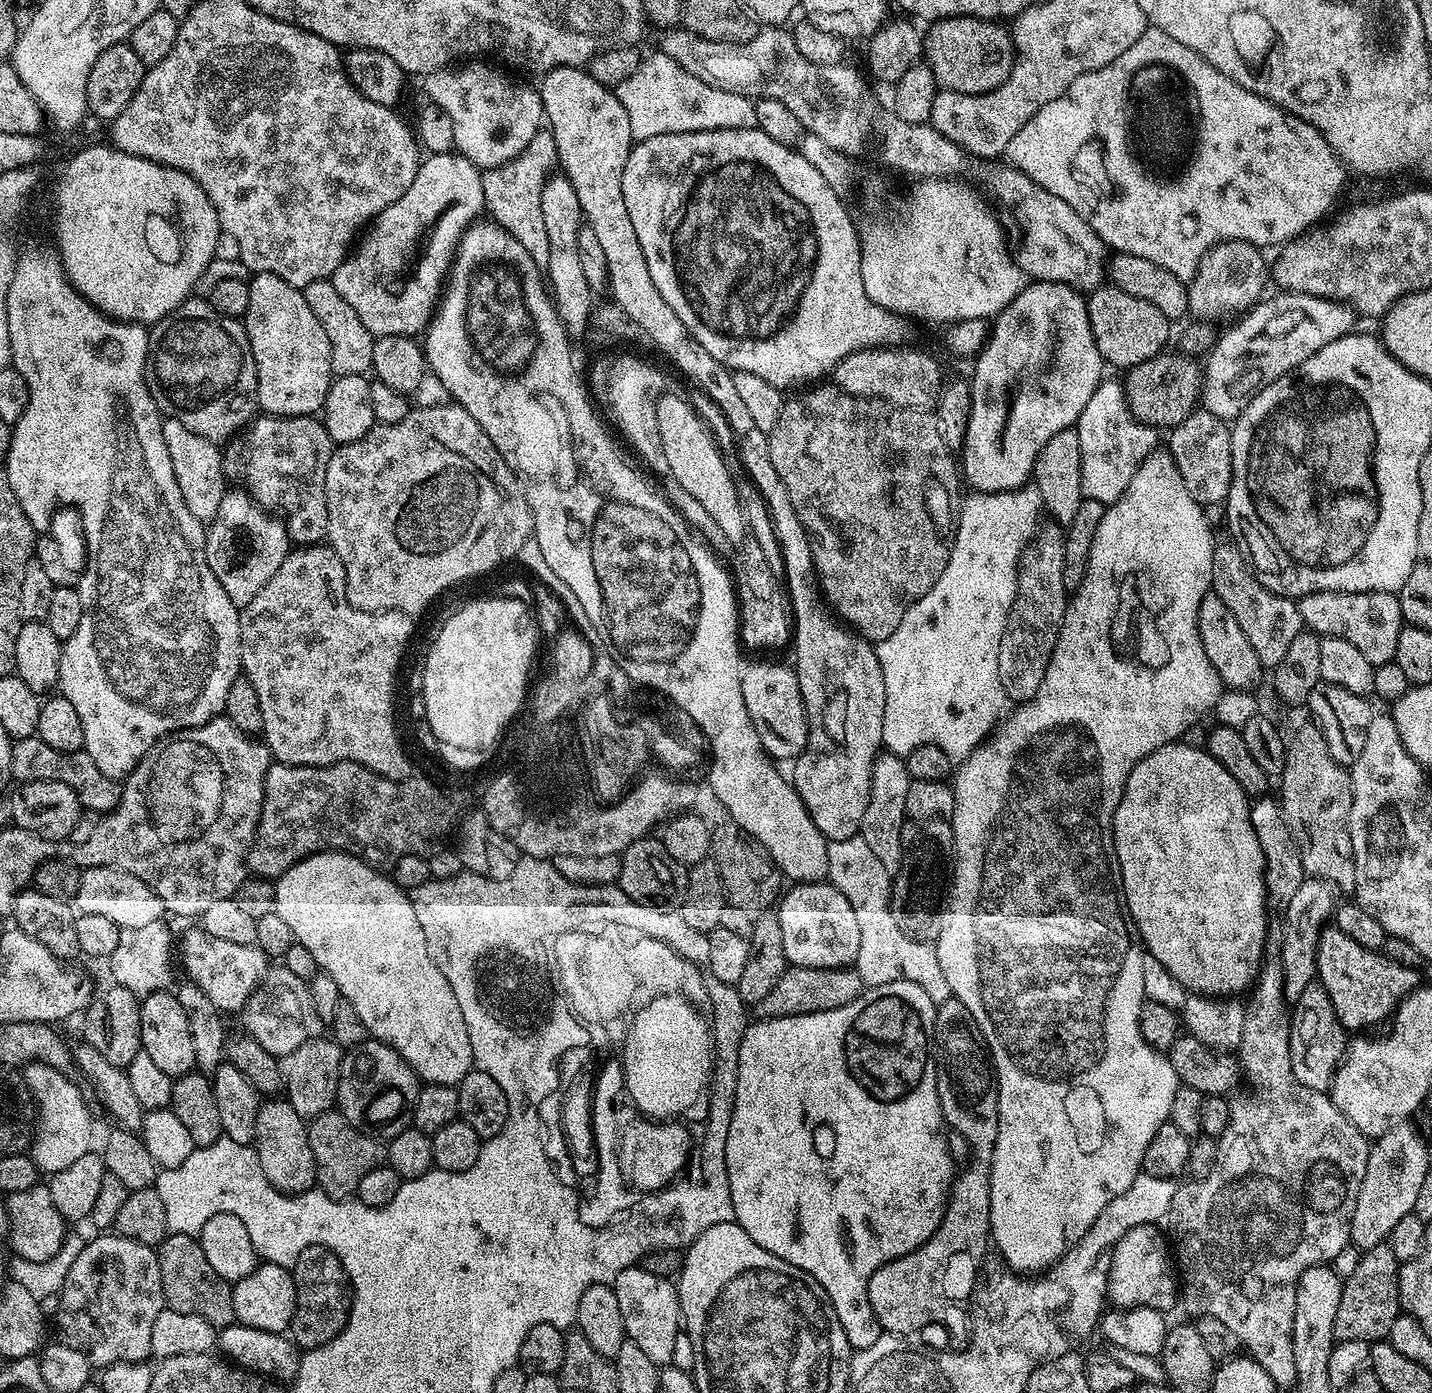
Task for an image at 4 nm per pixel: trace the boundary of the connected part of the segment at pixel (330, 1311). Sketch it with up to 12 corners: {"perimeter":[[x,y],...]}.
{"perimeter":[[328,1248],[302,1250],[291,1339],[320,1348],[348,1325],[352,1292]]}

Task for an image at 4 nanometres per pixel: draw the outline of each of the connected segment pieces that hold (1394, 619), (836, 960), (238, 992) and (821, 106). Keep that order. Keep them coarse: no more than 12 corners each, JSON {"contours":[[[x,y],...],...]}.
{"contours":[[[1311,592],[1300,616],[1373,666],[1396,659],[1395,592]],[[831,882],[792,886],[774,917],[789,965],[847,968],[854,906]],[[192,928],[179,937],[191,983],[239,1013],[270,971],[256,947]],[[683,26],[663,55],[712,88],[774,98],[805,133],[853,154],[868,92],[844,64],[806,62],[791,31],[745,44]]]}

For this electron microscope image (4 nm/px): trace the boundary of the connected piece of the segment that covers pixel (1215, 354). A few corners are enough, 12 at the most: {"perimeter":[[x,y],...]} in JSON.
{"perimeter":[[1281,291],[1212,346],[1202,404],[1229,422],[1349,335],[1351,304]]}

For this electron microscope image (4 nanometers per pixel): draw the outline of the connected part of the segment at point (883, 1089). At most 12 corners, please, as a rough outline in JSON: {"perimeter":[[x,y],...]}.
{"perimeter":[[914,982],[757,1019],[735,1223],[854,1350],[954,1179]]}

